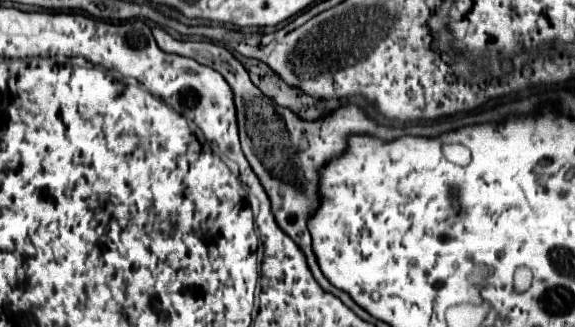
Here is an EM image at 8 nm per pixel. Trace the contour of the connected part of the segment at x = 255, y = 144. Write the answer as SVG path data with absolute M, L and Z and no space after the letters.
M153 27L153 37L157 41L157 45L167 51L167 53L179 53L183 57L191 57L203 65L213 67L215 71L219 71L225 81L229 83L233 97L235 97L235 109L237 109L237 123L239 123L239 137L241 137L241 147L243 153L253 169L253 173L259 177L265 193L271 199L271 211L273 217L277 221L277 225L299 245L299 249L305 253L307 257L307 265L315 277L315 281L319 283L319 287L339 299L347 299L349 295L333 289L333 285L323 277L317 259L311 251L311 235L307 231L307 219L309 213L317 207L317 183L319 183L319 167L325 165L325 161L331 161L333 157L341 155L341 151L345 151L347 147L347 137L355 135L355 133L367 133L367 135L375 135L381 137L385 141L393 141L397 137L403 135L419 135L419 137L437 137L443 131L453 131L459 129L463 125L469 123L481 123L481 121L495 121L495 107L491 107L491 111L487 111L485 115L477 115L477 113L467 113L459 119L453 121L435 121L429 125L403 125L403 127L385 127L379 125L375 119L371 119L359 105L345 105L339 107L335 111L331 111L325 117L319 117L315 121L305 121L301 119L297 113L293 113L287 107L279 107L273 99L265 97L249 79L249 73L245 71L245 67L233 57L233 53L229 49L225 49L223 45L215 45L211 41L179 41L173 39L167 31L163 31L161 27Z

